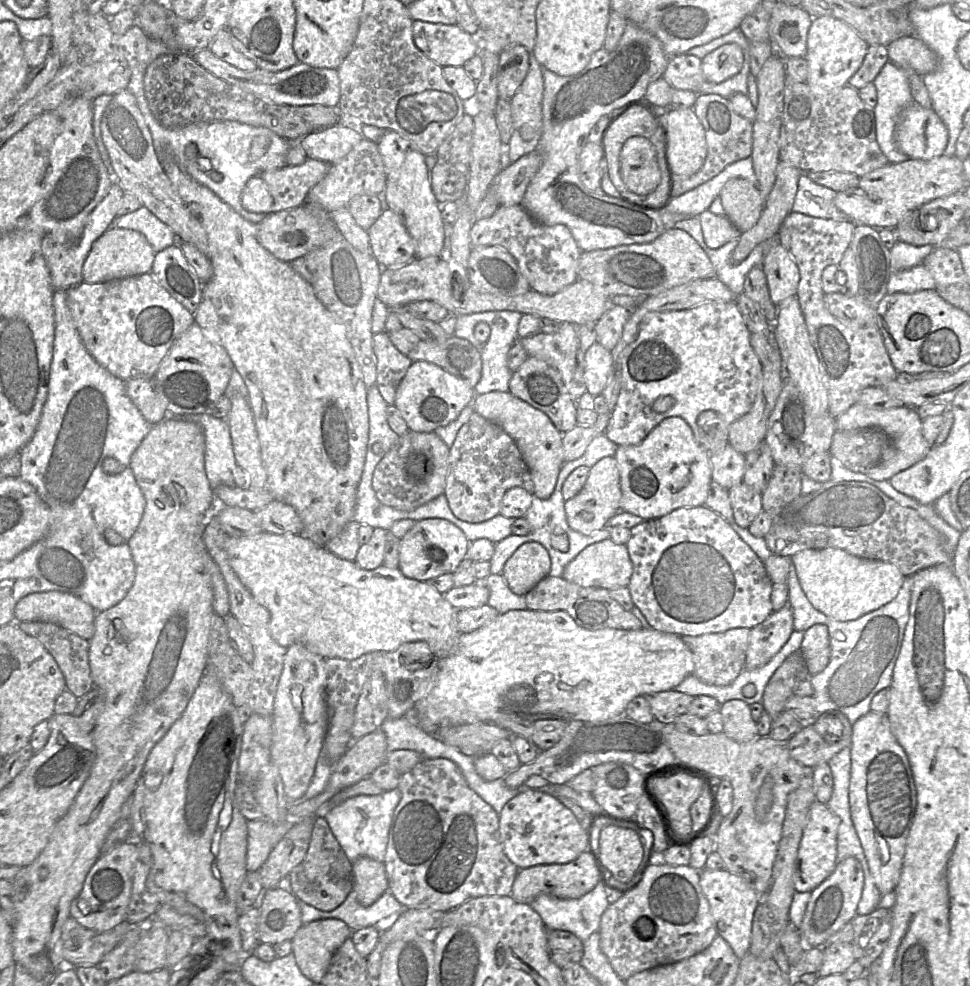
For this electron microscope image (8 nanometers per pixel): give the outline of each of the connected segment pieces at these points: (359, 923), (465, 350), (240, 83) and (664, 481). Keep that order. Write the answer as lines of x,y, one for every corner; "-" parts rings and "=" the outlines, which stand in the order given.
353,889
345,901
332,911
316,909
303,901
299,901
299,905
303,924
320,919
336,918
345,922
352,931
369,926
379,928
388,917
395,913
402,914
402,909
405,908
390,890
384,892
377,901
368,907
364,907
358,902
=
454,335
444,342
421,339
407,356
434,363
473,388
482,376
481,352
469,340
=
210,48
189,53
201,66
216,77
274,104
290,106
322,105
338,108
341,90
340,78
336,69
317,68
299,62
297,65
280,72
270,72
259,67
254,71
245,71
218,58
=
683,418
665,419
640,444
620,445
614,457
620,472
621,511
648,520
663,517
679,508
706,504
713,482
710,453
696,440
692,428

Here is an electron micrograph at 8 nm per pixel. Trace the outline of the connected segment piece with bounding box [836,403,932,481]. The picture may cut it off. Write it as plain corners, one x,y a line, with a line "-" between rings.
861,403
852,405
847,411
836,417
837,431
860,428
878,428
891,439
891,445
884,451
881,461
872,467
867,475
875,480
890,480
896,474
912,467
925,458
931,447
923,435
923,419
917,409
899,406
884,410
869,408

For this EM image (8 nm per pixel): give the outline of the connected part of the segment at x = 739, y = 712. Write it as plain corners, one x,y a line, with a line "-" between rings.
729,700
720,707
724,734
736,742
759,739
757,723
751,716
750,706
742,700

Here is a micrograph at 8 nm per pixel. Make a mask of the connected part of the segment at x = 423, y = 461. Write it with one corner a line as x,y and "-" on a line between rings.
409,430
400,436
396,445
380,459
372,477
377,499
384,505
399,510
413,510
444,494
449,472
450,448
433,432

